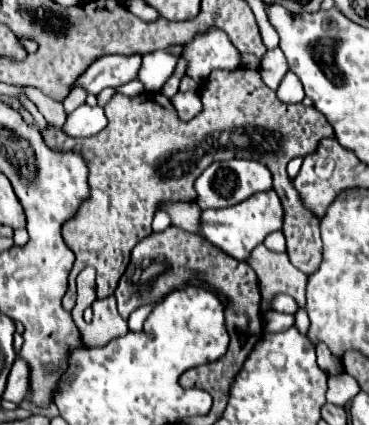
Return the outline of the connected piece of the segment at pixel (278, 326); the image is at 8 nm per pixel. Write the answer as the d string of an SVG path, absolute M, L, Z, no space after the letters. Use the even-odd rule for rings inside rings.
M268 311L263 316L264 330L266 332L279 332L290 328L295 323L294 315Z

